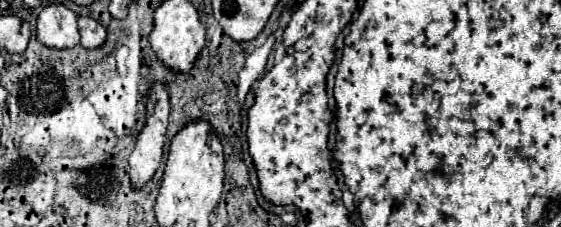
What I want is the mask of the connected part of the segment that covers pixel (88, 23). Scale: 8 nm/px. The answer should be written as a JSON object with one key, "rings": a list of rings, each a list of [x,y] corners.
{"rings":[[[80,16],[78,18],[78,28],[80,28],[80,36],[82,36],[80,44],[84,48],[98,48],[100,44],[104,44],[106,28],[98,20],[94,20],[90,16]]]}

